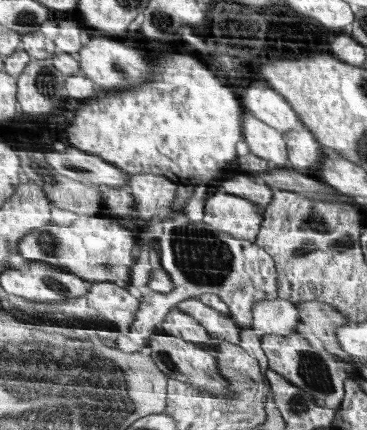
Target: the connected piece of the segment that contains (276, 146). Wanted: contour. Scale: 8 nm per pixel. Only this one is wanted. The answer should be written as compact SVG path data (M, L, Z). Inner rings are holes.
M252 112L244 115L244 151L266 160L272 167L289 167L285 135L274 130Z

